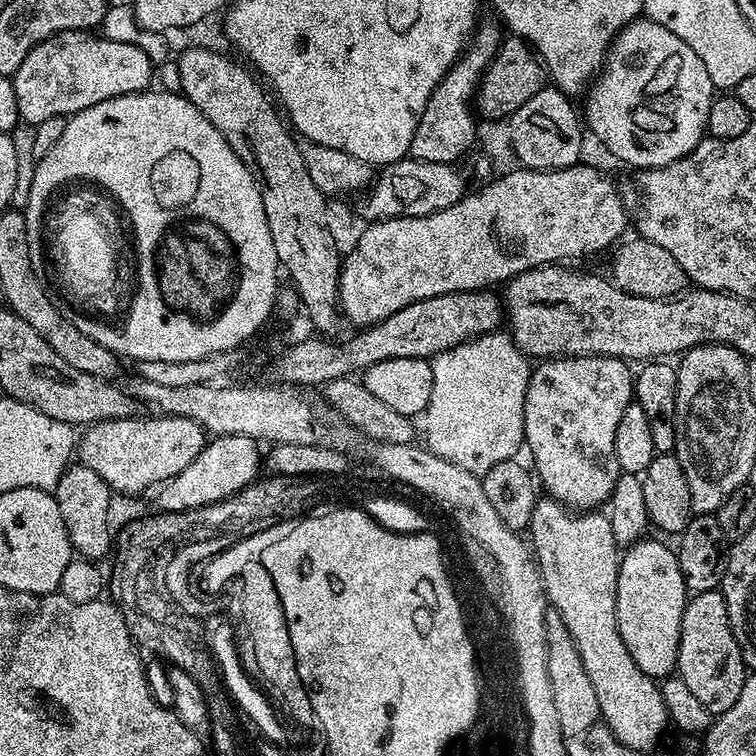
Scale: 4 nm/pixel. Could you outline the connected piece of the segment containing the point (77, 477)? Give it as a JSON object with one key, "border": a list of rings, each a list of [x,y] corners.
{"border":[[[81,462],[69,463],[67,470],[58,478],[54,495],[62,510],[62,522],[66,522],[66,534],[72,543],[73,553],[85,560],[103,561],[103,556],[113,551],[114,528],[108,525],[108,511],[112,508],[114,493],[107,482],[94,470]]]}

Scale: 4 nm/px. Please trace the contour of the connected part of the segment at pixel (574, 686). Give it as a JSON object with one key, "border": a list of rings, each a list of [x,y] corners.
{"border":[[[550,610],[544,619],[546,626],[546,650],[548,651],[548,673],[550,674],[550,690],[554,690],[554,706],[558,709],[558,722],[562,726],[565,737],[583,737],[591,732],[600,720],[598,698],[594,698],[594,685],[586,674],[586,666],[582,666],[582,658],[578,658],[578,650],[562,622],[562,618],[554,610]]]}

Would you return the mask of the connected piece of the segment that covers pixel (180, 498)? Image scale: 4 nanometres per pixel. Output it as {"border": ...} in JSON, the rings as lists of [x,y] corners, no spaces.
{"border":[[[218,436],[209,439],[198,454],[198,458],[194,458],[194,462],[190,462],[190,466],[186,466],[186,470],[182,470],[182,474],[178,474],[174,479],[167,481],[159,489],[161,491],[159,507],[166,512],[188,512],[191,508],[216,504],[228,496],[235,496],[237,492],[250,486],[261,475],[262,452],[256,448],[259,448],[257,441],[251,440],[249,436]]]}

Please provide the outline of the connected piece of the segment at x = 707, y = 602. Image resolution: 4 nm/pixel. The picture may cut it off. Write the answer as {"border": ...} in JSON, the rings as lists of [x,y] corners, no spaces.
{"border":[[[723,591],[698,592],[685,603],[676,667],[680,680],[690,686],[690,694],[694,694],[706,710],[719,714],[734,706],[742,692],[746,669],[726,614]]]}

